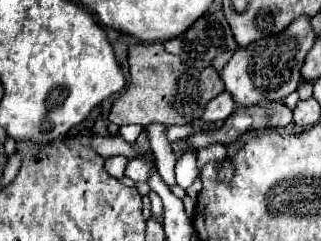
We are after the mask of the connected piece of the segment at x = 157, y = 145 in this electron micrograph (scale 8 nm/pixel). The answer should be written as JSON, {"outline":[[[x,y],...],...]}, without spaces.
{"outline":[[[153,123],[145,127],[147,131],[147,139],[149,139],[149,149],[155,157],[157,163],[157,171],[163,177],[163,181],[171,187],[175,185],[175,163],[177,163],[177,155],[171,149],[171,143],[167,141],[167,125],[161,123]]]}

